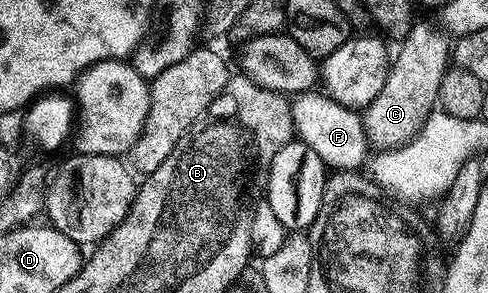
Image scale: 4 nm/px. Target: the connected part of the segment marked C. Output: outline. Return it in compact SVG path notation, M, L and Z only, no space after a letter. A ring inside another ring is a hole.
M422 22L412 25L398 48L400 50L396 58L394 55L385 84L377 98L373 98L373 102L362 113L368 145L375 150L400 148L423 129L429 114L436 111L441 78L451 60L448 37L436 27L431 28Z

